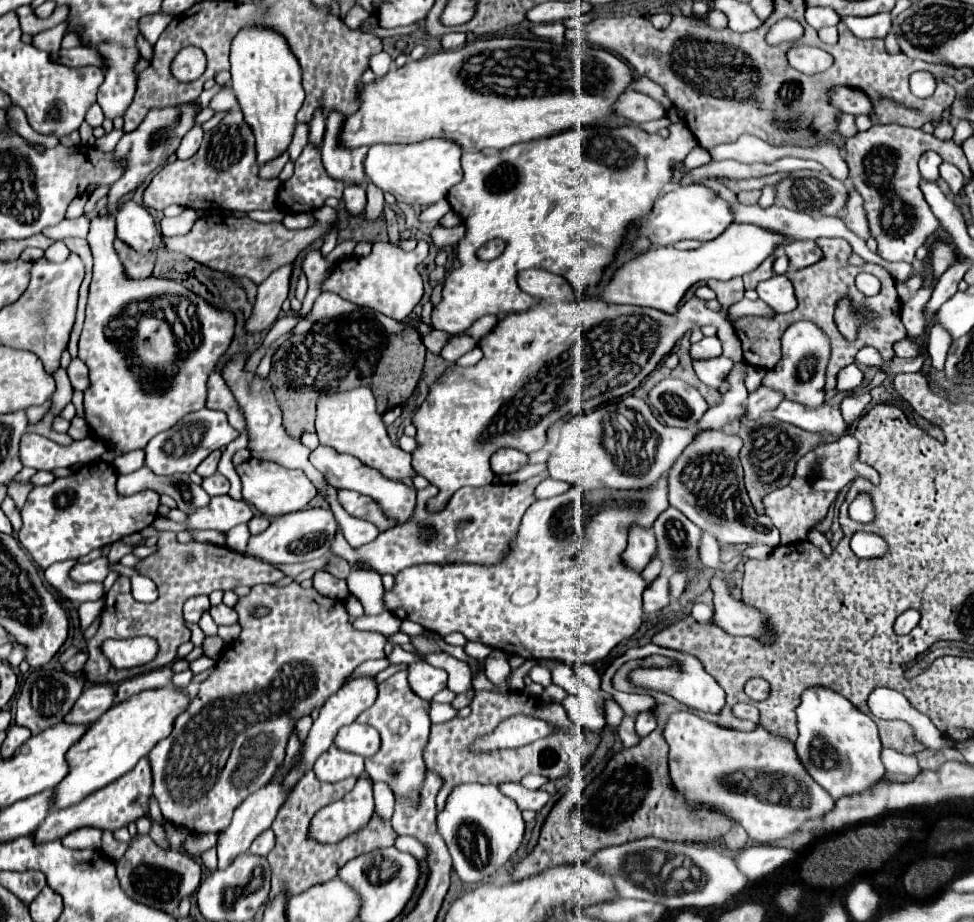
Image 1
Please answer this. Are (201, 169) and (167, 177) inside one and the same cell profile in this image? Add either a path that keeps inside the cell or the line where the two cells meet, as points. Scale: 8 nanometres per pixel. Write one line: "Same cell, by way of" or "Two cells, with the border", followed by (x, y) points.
Same cell, by way of (184, 175)

